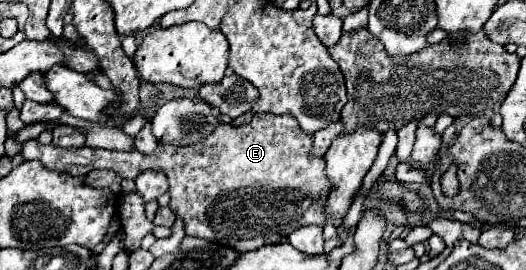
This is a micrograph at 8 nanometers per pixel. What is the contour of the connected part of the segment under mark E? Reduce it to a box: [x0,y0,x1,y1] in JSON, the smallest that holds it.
[21,114,333,252]

